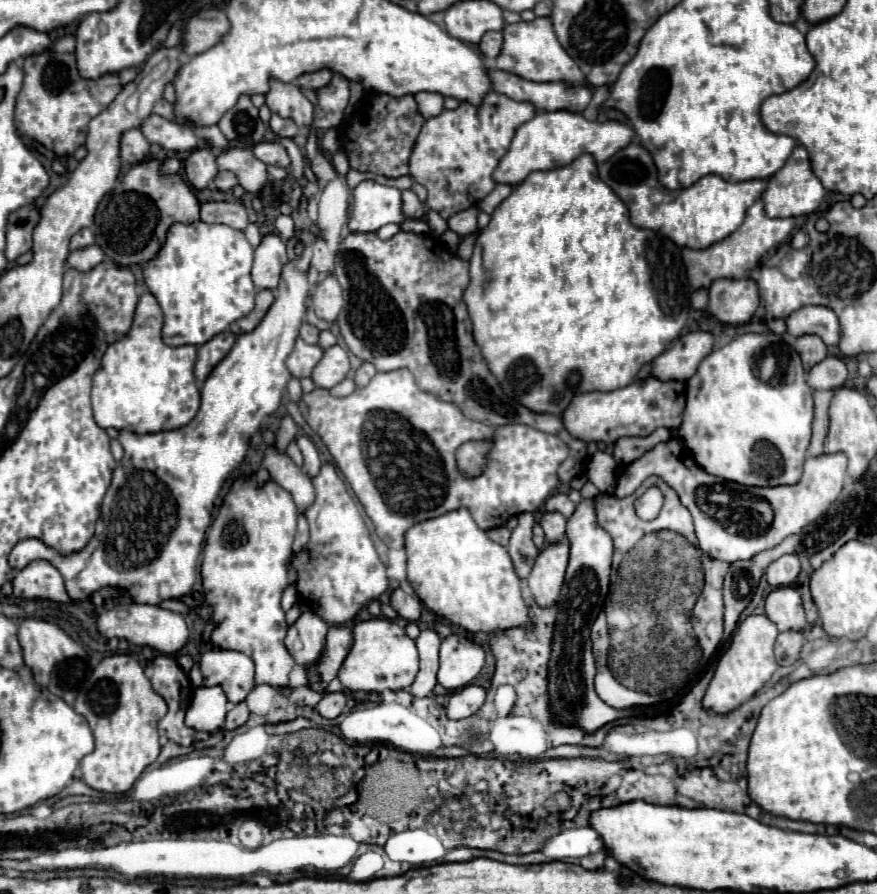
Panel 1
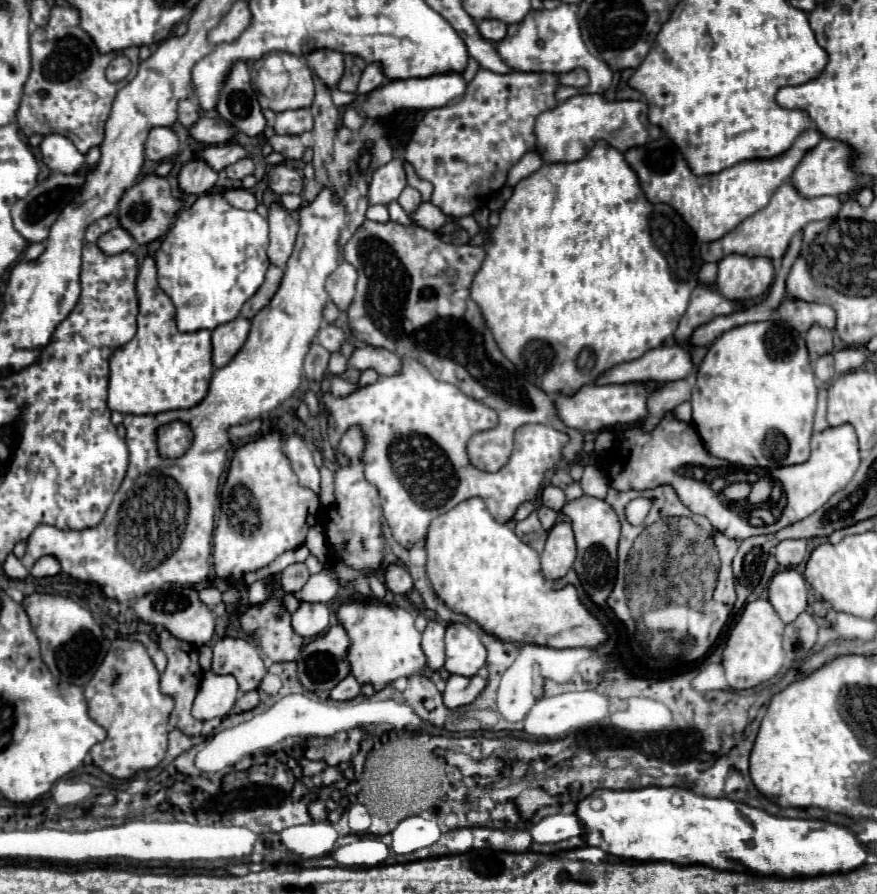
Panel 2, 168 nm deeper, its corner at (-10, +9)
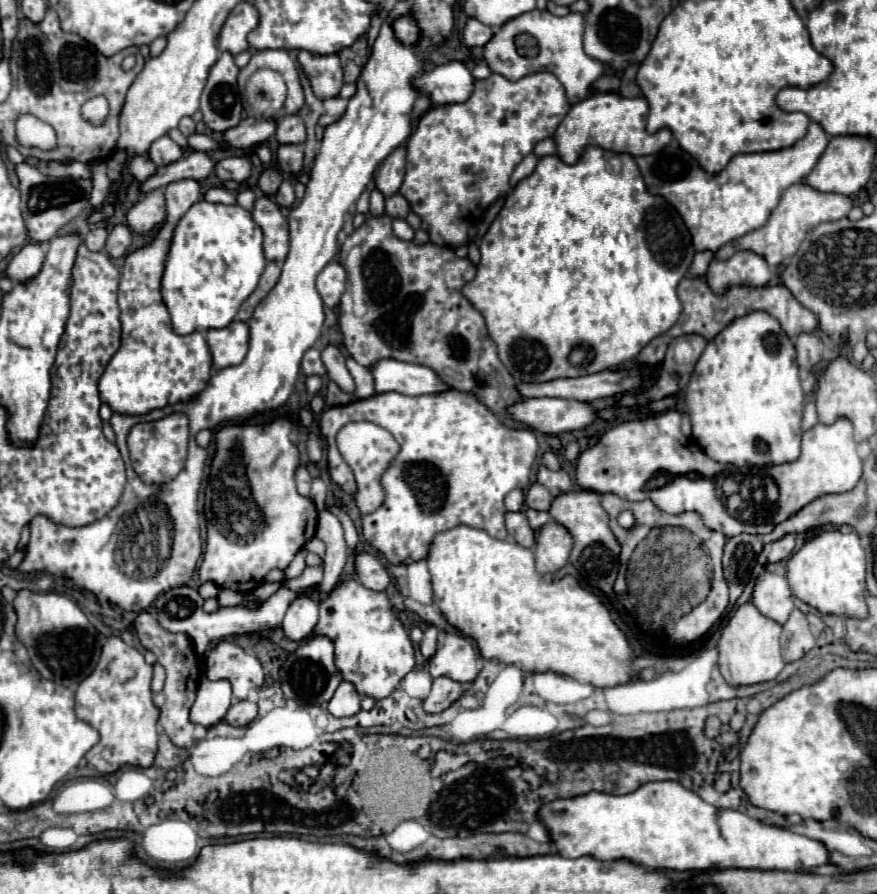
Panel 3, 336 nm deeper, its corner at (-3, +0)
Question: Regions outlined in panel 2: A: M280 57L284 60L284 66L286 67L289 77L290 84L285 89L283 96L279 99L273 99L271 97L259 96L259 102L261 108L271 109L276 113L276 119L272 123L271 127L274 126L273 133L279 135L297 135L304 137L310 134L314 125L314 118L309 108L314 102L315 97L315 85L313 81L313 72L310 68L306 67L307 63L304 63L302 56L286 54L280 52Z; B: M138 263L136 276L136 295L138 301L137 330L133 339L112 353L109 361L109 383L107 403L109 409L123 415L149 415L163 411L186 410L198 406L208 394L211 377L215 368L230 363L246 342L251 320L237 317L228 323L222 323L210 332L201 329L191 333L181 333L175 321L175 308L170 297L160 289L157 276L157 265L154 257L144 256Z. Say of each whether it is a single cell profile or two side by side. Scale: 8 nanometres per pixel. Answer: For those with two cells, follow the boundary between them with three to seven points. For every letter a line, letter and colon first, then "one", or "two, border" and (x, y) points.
A: two, border (308, 109), (281, 110), (276, 114)
B: two, border (211, 332), (211, 361), (214, 368)

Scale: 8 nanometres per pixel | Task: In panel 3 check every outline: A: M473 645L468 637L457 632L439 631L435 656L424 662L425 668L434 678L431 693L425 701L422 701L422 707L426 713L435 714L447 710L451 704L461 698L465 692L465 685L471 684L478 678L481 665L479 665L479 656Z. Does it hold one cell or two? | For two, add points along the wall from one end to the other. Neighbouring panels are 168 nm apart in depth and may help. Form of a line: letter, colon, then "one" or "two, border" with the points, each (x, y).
A: two, border (434, 679), (445, 675), (448, 678), (465, 684)

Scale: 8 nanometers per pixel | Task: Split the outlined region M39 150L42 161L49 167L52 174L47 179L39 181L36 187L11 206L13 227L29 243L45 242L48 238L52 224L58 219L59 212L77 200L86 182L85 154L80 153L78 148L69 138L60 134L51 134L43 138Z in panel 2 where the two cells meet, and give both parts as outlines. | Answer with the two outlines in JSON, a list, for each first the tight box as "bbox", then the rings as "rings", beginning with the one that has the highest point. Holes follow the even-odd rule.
[{"bbox":[39,134,86,175],"rings":[[[51,134],[43,138],[39,150],[42,161],[53,173],[71,175],[86,169],[85,154],[69,138],[60,134]]]},{"bbox":[11,172,86,243],"rings":[[[52,172],[47,179],[39,181],[26,197],[13,203],[13,206],[11,206],[13,227],[29,243],[45,242],[52,224],[59,217],[59,212],[64,210],[68,204],[77,200],[84,182],[86,182],[85,172],[71,175]]]}]

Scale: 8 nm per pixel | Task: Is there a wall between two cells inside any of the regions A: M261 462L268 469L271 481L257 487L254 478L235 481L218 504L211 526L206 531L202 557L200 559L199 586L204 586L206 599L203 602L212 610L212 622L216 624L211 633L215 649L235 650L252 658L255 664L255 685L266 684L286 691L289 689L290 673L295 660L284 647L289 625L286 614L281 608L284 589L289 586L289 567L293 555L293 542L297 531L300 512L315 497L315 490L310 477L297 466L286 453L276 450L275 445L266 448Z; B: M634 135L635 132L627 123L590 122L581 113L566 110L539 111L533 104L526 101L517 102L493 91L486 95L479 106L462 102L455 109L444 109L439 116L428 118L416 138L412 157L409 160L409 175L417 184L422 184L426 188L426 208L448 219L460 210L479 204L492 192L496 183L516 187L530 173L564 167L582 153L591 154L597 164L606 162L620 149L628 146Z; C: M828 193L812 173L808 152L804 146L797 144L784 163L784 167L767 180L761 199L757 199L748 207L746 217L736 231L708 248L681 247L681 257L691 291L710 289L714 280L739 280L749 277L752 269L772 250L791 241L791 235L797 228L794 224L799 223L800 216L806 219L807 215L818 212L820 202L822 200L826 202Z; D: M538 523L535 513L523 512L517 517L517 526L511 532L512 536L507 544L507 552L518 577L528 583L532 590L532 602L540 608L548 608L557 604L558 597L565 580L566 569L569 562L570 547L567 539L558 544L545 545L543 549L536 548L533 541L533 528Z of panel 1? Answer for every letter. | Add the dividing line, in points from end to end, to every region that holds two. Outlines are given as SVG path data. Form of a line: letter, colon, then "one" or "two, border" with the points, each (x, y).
A: two, border (271, 481), (275, 481), (289, 493), (299, 512)
B: two, border (538, 110), (514, 131), (506, 151), (491, 173), (495, 183)
C: two, border (761, 198), (764, 212), (769, 217), (794, 217), (798, 220)
D: two, border (540, 550), (533, 565), (525, 580)

